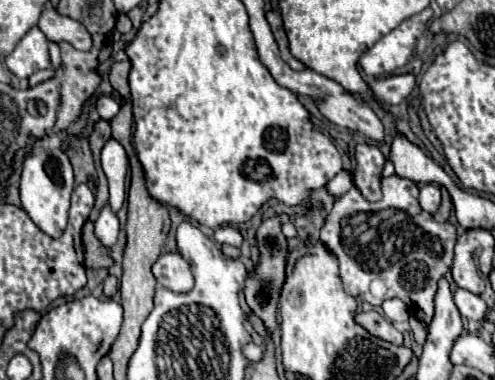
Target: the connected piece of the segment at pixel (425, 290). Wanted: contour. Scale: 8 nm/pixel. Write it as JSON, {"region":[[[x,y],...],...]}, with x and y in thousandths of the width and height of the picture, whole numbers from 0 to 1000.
{"region":[[[808,463],[772,468],[772,526],[764,532],[743,532],[727,500],[711,489],[687,526],[679,526],[646,616],[651,642],[683,679],[687,732],[707,779],[747,795],[752,805],[768,805],[784,784],[808,784],[824,800],[832,832],[861,853],[869,853],[877,832],[877,774],[885,763],[885,742],[913,700],[921,626],[921,595],[909,584],[889,589],[873,574],[873,563],[857,558],[844,537],[844,489]]]}

